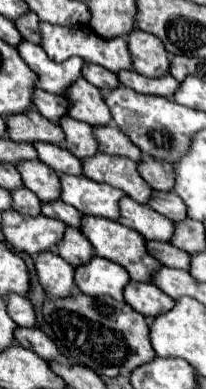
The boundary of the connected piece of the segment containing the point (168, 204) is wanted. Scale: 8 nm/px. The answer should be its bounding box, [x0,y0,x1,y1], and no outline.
[149,191,187,221]

